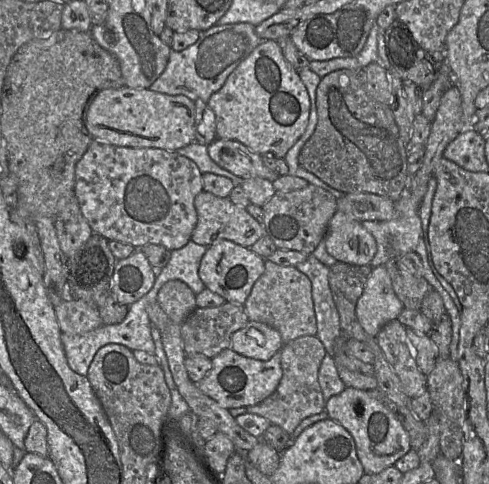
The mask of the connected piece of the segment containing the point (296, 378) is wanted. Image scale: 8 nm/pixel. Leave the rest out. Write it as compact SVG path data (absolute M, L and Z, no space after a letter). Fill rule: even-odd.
M314 335L302 336L284 344L280 354L283 374L278 387L262 402L248 406L246 413L262 416L292 434L302 420L325 409L318 372L327 352L323 343Z

